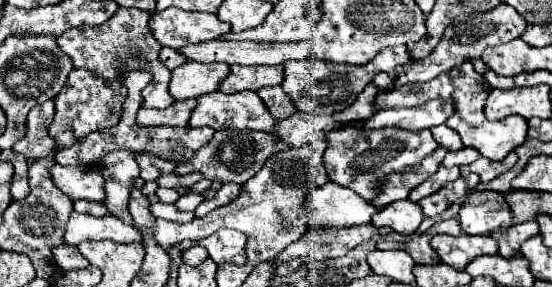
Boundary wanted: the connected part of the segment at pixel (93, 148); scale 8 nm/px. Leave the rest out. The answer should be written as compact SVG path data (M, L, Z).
M131 70L125 74L125 80L123 84L127 86L127 98L125 98L125 104L123 104L123 112L121 112L121 120L115 128L107 128L107 130L101 130L101 132L91 132L85 140L69 146L69 148L61 148L55 156L57 164L61 166L89 166L97 160L101 160L107 152L111 150L121 150L121 148L127 148L135 154L139 152L151 152L155 156L161 156L161 158L167 158L167 160L173 160L177 164L181 162L187 162L189 158L193 158L195 150L205 146L211 136L213 136L213 128L209 126L203 126L203 128L173 128L173 126L153 126L153 128L145 128L145 126L139 126L135 122L135 116L141 108L141 102L143 102L143 96L141 96L141 90L151 82L151 74L145 72L145 70Z

